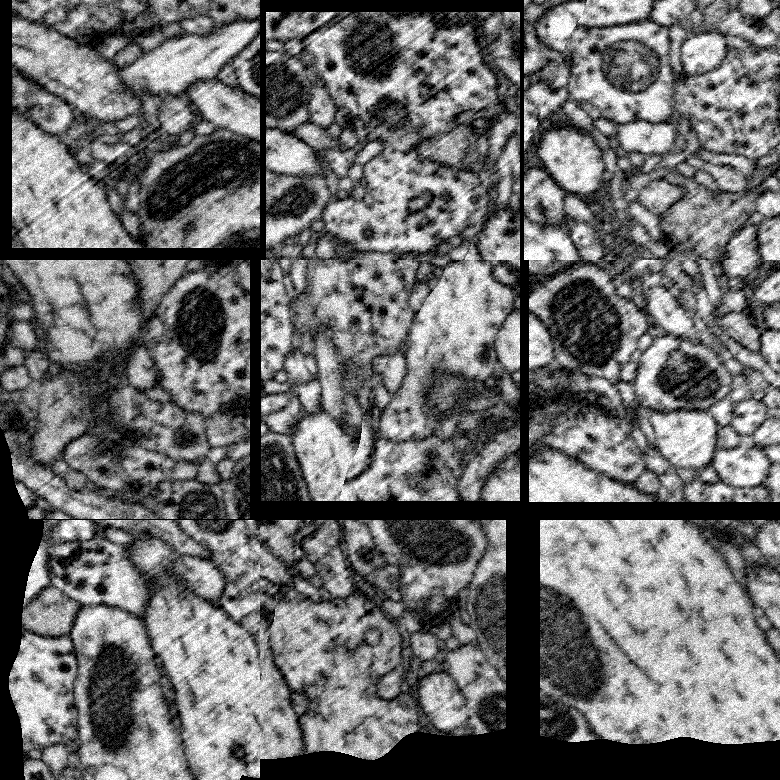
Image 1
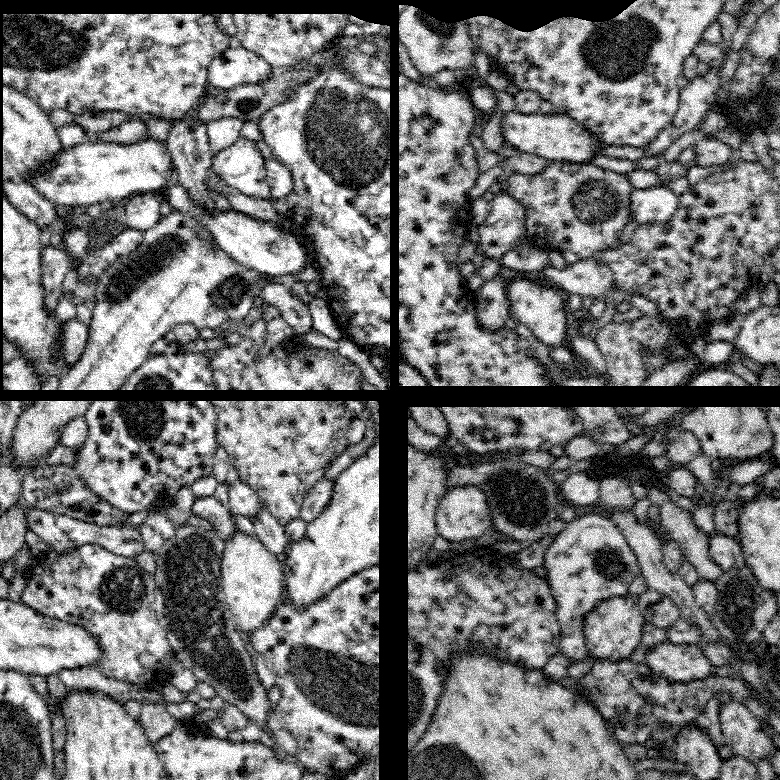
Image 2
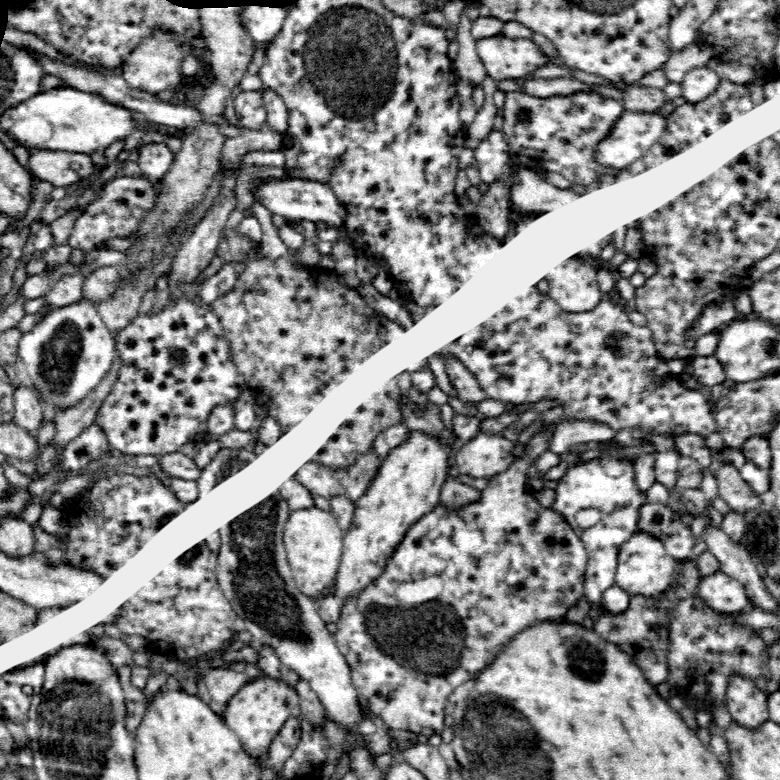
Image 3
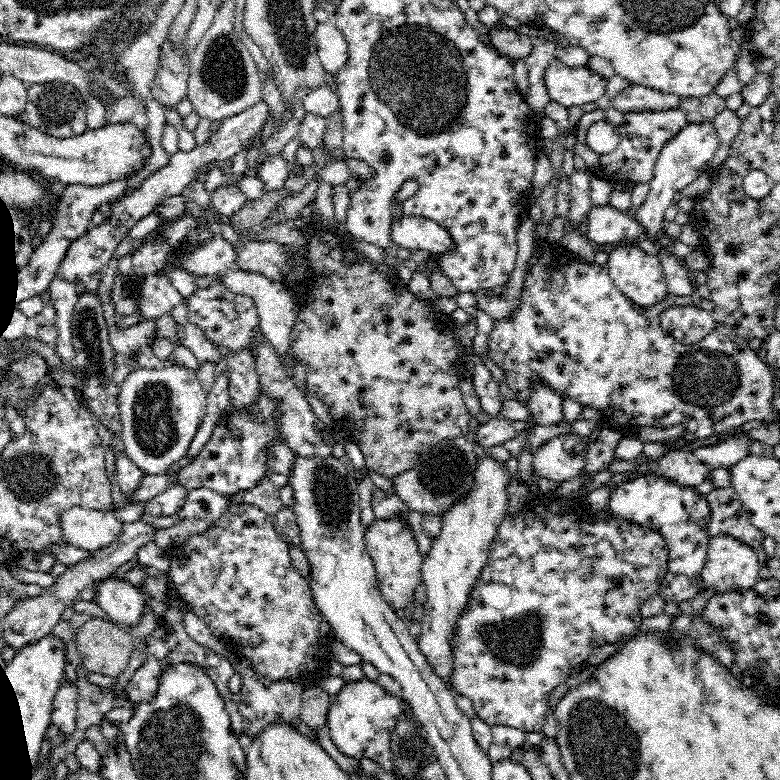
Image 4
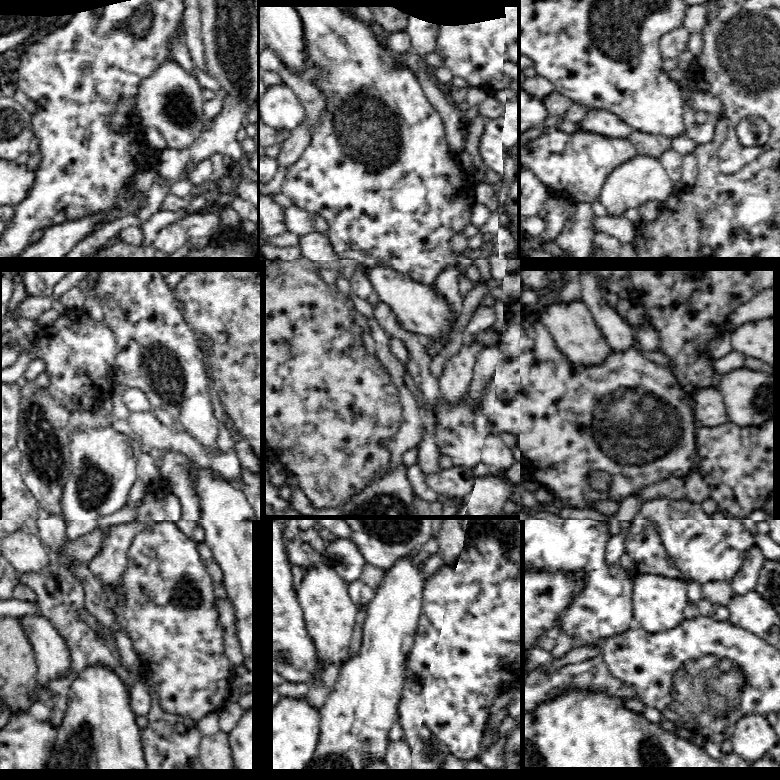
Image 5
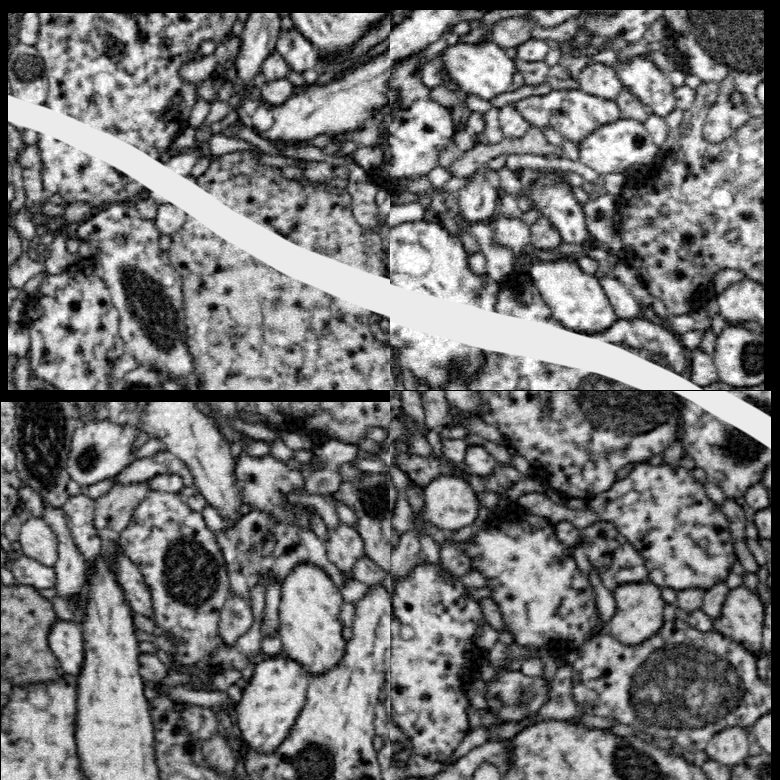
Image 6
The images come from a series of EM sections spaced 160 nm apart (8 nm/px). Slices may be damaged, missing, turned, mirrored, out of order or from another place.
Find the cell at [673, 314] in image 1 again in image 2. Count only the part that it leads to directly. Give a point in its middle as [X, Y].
[645, 545]

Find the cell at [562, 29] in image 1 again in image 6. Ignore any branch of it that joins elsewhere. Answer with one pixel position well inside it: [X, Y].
[483, 69]

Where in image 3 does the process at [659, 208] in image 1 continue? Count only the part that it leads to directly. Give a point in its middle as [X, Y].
[737, 196]

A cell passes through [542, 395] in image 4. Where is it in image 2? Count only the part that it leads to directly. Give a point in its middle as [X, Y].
[426, 413]

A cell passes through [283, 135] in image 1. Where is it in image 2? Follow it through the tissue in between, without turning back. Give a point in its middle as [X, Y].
[257, 245]

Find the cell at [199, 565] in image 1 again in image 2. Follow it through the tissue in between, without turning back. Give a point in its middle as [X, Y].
[3, 635]

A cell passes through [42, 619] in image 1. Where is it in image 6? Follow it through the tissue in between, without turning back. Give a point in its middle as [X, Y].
[17, 620]

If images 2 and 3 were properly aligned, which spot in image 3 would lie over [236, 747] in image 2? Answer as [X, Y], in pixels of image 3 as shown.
[297, 698]

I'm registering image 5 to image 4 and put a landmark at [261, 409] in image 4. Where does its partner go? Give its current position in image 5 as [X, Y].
[190, 459]

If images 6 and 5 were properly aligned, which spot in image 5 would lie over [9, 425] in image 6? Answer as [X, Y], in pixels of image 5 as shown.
[21, 462]

